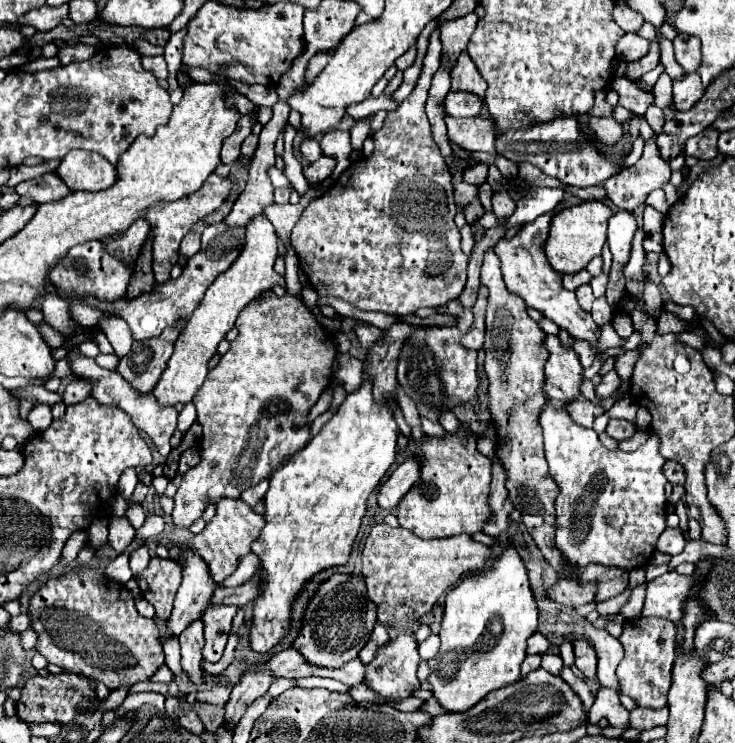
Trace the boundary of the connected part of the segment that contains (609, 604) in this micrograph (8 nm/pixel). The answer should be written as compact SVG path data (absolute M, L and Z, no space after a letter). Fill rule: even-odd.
M624 590L622 594L618 594L616 598L610 598L610 600L606 600L606 602L598 602L598 612L600 614L616 614L616 612L620 612L620 608L630 600L630 594L632 594L632 590Z

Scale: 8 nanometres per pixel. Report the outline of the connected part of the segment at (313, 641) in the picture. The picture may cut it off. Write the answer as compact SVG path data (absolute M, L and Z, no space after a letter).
M332 574L324 580L304 610L302 628L292 642L302 658L312 666L340 668L346 662L358 658L358 652L368 642L372 628L376 626L376 604L368 598L364 576L358 574Z

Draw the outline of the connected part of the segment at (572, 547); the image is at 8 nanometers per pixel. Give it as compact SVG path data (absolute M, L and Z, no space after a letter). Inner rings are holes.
M550 404L544 406L540 424L544 428L544 450L550 468L550 476L556 480L560 494L556 498L556 546L564 552L564 558L574 560L576 566L600 562L604 566L620 566L624 570L646 564L656 548L658 536L666 528L666 458L660 454L660 436L650 434L648 442L634 452L608 450L598 440L598 434L590 428L578 426L568 412L560 412Z

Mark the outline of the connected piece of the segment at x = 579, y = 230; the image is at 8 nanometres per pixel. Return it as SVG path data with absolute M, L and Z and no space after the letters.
M586 200L576 206L564 208L552 218L550 224L550 236L546 240L546 256L548 262L556 272L562 274L576 274L586 268L586 264L602 254L602 248L606 244L606 228L608 228L608 218L612 216L612 208L600 200Z

